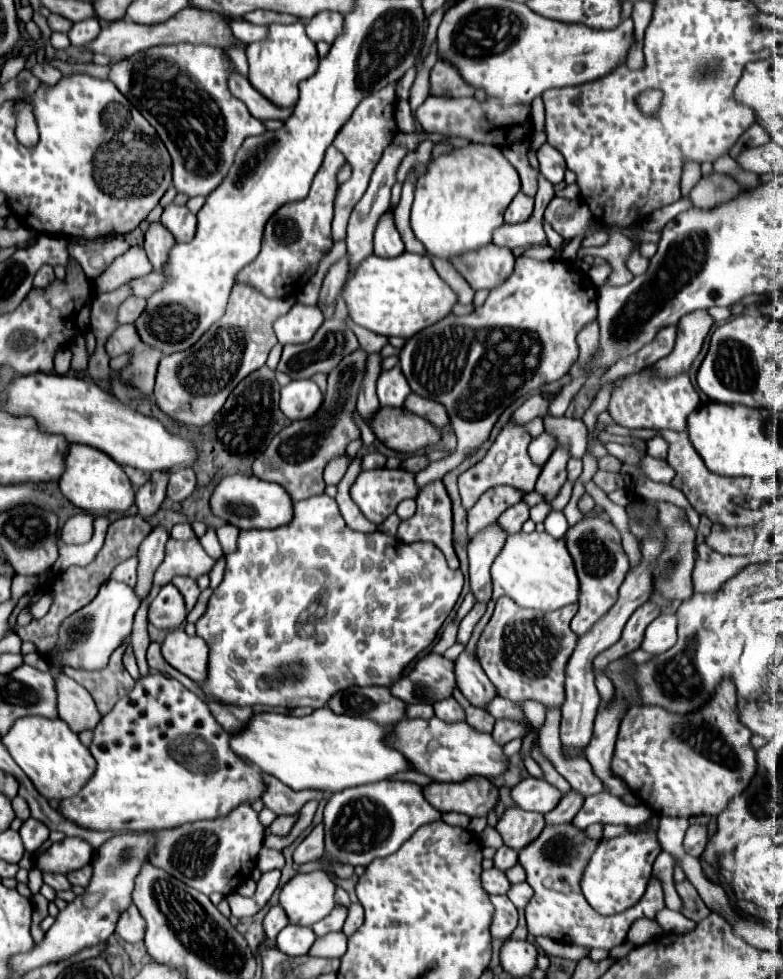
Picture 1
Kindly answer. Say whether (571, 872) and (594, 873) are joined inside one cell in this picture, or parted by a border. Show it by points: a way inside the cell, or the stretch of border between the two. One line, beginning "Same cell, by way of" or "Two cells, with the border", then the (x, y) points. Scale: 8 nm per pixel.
Two cells, with the border (598, 840), (598, 846), (595, 851), (592, 851), (591, 859), (588, 859), (587, 867), (582, 873), (580, 887), (589, 906), (599, 913)

